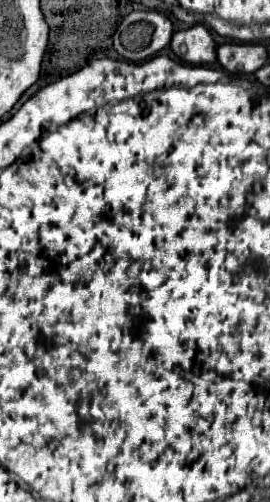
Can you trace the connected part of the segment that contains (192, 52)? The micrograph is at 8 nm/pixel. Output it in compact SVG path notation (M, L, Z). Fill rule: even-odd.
M194 25L174 33L170 49L186 63L204 65L216 61L216 43L204 25Z

